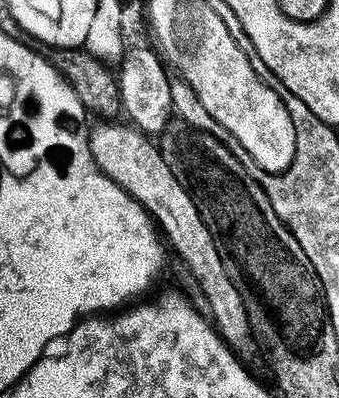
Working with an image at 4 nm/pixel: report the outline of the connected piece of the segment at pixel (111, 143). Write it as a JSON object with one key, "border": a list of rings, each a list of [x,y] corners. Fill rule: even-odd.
{"border":[[[105,120],[100,124],[102,126],[89,130],[89,148],[95,164],[149,213],[172,253],[174,250],[185,261],[190,276],[201,285],[205,302],[209,305],[208,313],[215,319],[216,329],[223,332],[224,341],[230,347],[237,348],[241,338],[248,339],[251,334],[248,325],[241,323],[240,326],[233,319],[245,318],[245,305],[241,303],[239,292],[223,268],[217,242],[213,233],[205,227],[199,208],[195,208],[195,200],[191,200],[187,188],[175,180],[171,168],[167,168],[167,160],[163,160],[160,145],[150,135],[142,134],[136,126],[121,120]]]}

